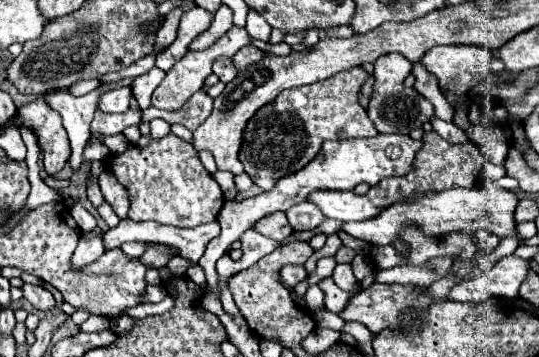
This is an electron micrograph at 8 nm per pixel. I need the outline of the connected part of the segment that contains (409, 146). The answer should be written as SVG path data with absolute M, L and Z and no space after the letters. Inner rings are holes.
M377 135L373 139L347 139L347 141L325 141L323 149L317 153L317 157L305 167L301 169L301 173L293 173L283 177L281 181L277 181L277 185L271 191L263 191L257 197L249 197L243 201L225 201L221 213L217 215L217 221L221 225L221 235L215 237L213 241L209 241L205 255L199 259L199 267L205 271L205 279L209 283L209 289L213 293L217 291L217 271L215 271L215 263L221 255L225 255L227 247L235 241L239 241L239 237L251 229L261 217L275 213L275 211L287 211L289 207L305 201L309 197L309 193L313 191L351 191L355 189L359 183L369 183L369 185L377 185L383 177L391 177L391 175L405 175L411 171L411 163L415 159L415 153L423 147L421 141L411 139L409 135ZM397 143L399 145L399 157L391 159L387 155L387 147Z

